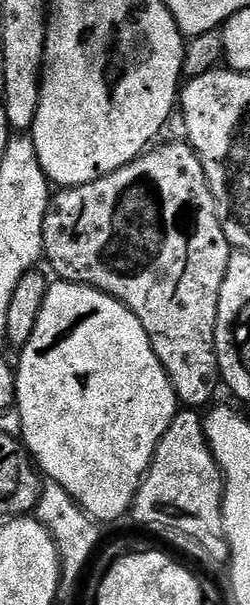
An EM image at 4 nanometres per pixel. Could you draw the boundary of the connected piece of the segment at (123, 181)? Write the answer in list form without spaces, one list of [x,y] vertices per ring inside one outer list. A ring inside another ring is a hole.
[[[182,144],[167,145],[163,153],[136,159],[93,185],[64,188],[60,192],[63,194],[54,198],[53,208],[47,214],[43,251],[55,268],[56,278],[100,289],[132,309],[151,334],[155,352],[171,374],[180,402],[200,407],[214,395],[221,376],[215,332],[219,322],[219,296],[230,269],[233,248],[223,230],[215,206],[216,194],[207,181],[203,161],[190,144]]]

